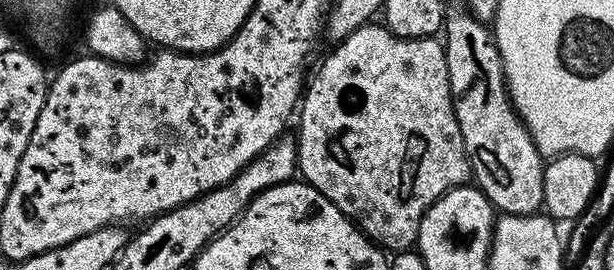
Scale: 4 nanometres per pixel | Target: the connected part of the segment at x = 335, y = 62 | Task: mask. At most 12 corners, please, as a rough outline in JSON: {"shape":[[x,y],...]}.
{"shape":[[372,21],[297,111],[297,171],[384,252],[472,178],[444,44]]}

